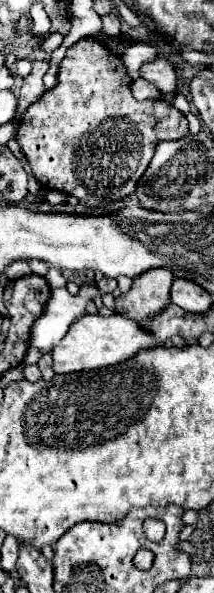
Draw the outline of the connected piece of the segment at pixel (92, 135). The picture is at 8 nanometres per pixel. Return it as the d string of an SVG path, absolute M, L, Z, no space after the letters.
M83 37L73 43L61 59L59 83L25 111L17 139L35 179L45 189L59 189L75 195L87 209L93 209L133 193L151 161L155 145L159 141L179 139L187 133L187 119L179 109L163 99L135 101L131 95L131 79L123 69L121 57L111 53L99 39Z

